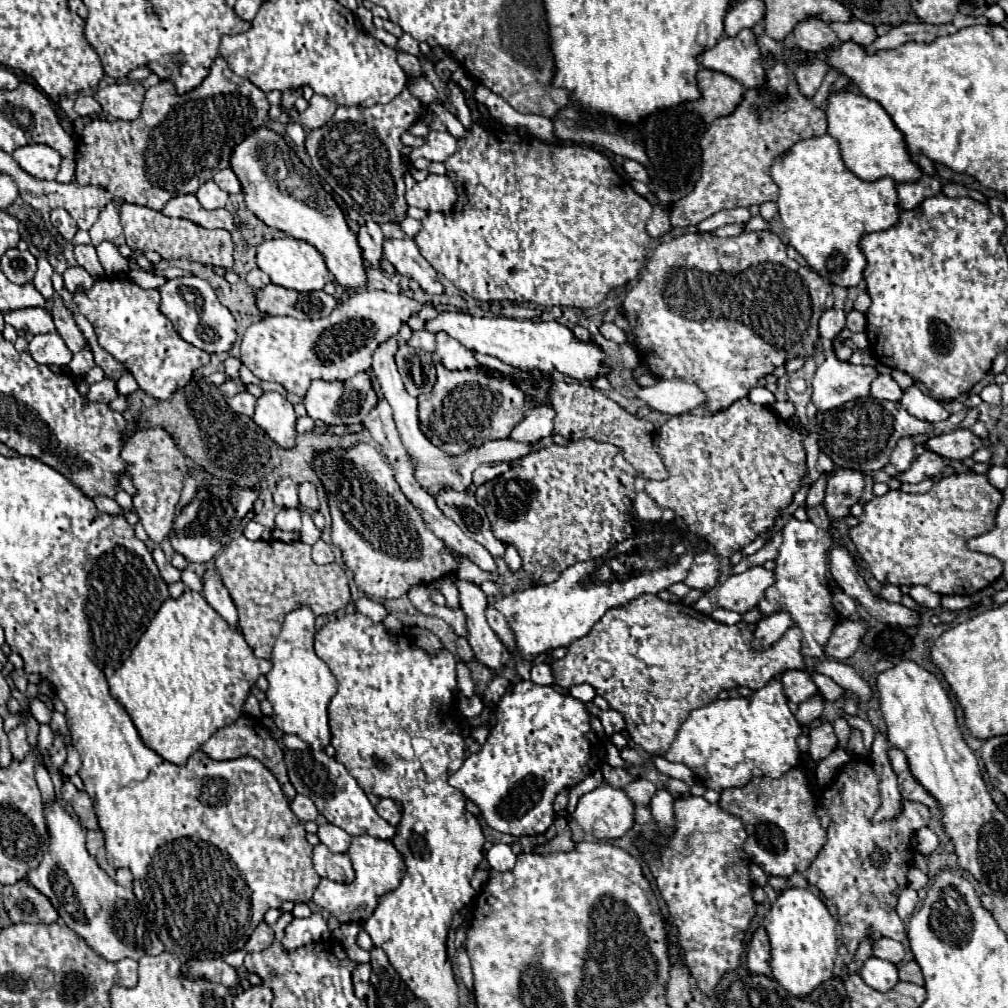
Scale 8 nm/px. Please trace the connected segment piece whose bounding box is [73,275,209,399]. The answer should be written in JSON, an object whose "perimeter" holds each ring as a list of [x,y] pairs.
{"perimeter":[[[127,275],[95,279],[91,291],[73,293],[73,301],[93,325],[97,343],[123,363],[139,387],[155,399],[169,399],[193,379],[195,369],[209,363],[209,353],[183,341],[173,323],[159,311],[161,293],[157,289],[141,289]]]}

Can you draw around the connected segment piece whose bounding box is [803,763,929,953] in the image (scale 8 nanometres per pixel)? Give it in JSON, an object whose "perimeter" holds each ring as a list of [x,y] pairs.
{"perimeter":[[[847,763],[837,779],[825,789],[821,805],[831,819],[827,827],[827,843],[803,875],[809,885],[817,887],[835,905],[843,945],[849,953],[855,953],[865,935],[873,939],[891,937],[895,941],[905,941],[905,925],[895,907],[901,891],[907,887],[907,869],[911,867],[915,851],[915,831],[927,827],[929,809],[921,803],[903,801],[899,819],[873,823],[881,797],[879,781],[869,763]]]}

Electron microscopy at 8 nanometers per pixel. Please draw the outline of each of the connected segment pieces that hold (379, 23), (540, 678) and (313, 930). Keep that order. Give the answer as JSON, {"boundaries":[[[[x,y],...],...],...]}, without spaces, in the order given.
{"boundaries":[[[[375,17],[375,19],[373,19],[373,23],[375,23],[375,27],[377,27],[377,29],[385,29],[385,31],[393,33],[397,38],[400,38],[401,33],[403,33],[403,31],[401,31],[401,27],[399,27],[399,25],[395,25],[395,23],[391,23],[390,20]]],[[[546,663],[534,664],[530,671],[531,681],[537,685],[553,685],[555,679],[551,675],[551,667]]],[[[313,913],[309,919],[293,919],[285,927],[285,935],[281,939],[283,951],[295,951],[301,945],[323,941],[329,935],[327,923],[319,913]]]]}

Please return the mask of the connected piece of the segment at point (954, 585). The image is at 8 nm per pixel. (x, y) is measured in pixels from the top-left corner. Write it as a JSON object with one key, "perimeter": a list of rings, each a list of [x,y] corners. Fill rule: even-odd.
{"perimeter":[[[973,471],[955,473],[955,475],[949,475],[949,477],[943,477],[941,481],[937,481],[937,483],[933,485],[933,489],[931,489],[929,493],[925,493],[925,495],[911,495],[911,493],[905,493],[905,491],[899,489],[899,491],[889,491],[889,493],[885,493],[883,497],[873,497],[873,501],[869,501],[869,503],[865,505],[865,511],[863,511],[863,515],[861,515],[861,523],[851,529],[851,539],[853,539],[859,555],[869,563],[869,569],[871,569],[873,577],[875,577],[879,583],[885,583],[885,585],[891,583],[891,585],[897,585],[897,587],[901,587],[901,585],[907,585],[907,587],[911,587],[911,585],[925,585],[927,589],[931,589],[933,593],[939,593],[939,595],[955,595],[955,593],[971,593],[971,595],[973,595],[973,593],[977,593],[977,591],[989,587],[989,585],[991,585],[995,579],[999,579],[1001,573],[1003,573],[1001,561],[997,561],[995,557],[987,557],[987,555],[983,555],[983,553],[969,551],[967,545],[965,545],[971,537],[977,537],[977,535],[981,535],[981,533],[987,533],[987,531],[991,531],[991,529],[995,527],[995,515],[997,515],[999,505],[1001,505],[1001,491],[995,489],[995,487],[987,481],[987,475],[979,475],[979,473],[973,473]]]}

